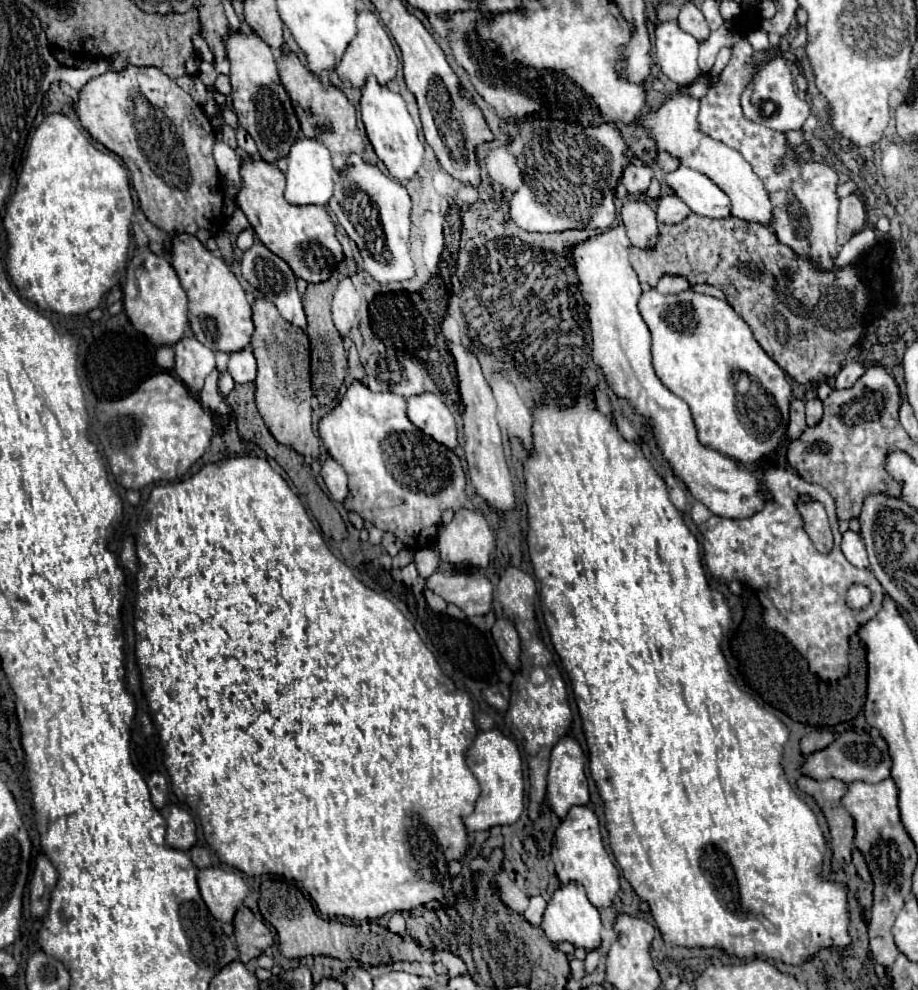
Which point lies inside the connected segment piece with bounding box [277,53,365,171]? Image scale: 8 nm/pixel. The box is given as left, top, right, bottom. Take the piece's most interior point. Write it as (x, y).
(326, 116)

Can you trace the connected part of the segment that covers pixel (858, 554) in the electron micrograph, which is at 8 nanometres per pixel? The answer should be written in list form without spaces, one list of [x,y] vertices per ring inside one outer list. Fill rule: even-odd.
[[[845,531],[843,533],[843,541],[841,541],[841,551],[843,555],[855,565],[855,567],[869,567],[869,561],[867,561],[867,551],[865,551],[865,545],[863,545],[863,539],[859,533],[855,531]]]

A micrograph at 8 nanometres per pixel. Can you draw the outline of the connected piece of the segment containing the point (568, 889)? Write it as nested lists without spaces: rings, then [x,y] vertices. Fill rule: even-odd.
[[[571,881],[569,885],[559,887],[553,893],[551,903],[545,909],[541,929],[545,931],[545,935],[555,945],[561,943],[561,941],[569,941],[571,945],[583,947],[585,951],[593,951],[593,949],[601,947],[601,929],[603,929],[603,925],[601,925],[601,919],[599,919],[599,911],[589,903],[583,885],[575,883],[575,881]]]

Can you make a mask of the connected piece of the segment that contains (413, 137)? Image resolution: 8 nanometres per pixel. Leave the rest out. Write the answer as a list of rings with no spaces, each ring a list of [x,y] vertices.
[[[369,77],[361,93],[363,93],[359,103],[361,119],[377,157],[385,163],[391,177],[395,177],[397,181],[409,181],[423,163],[423,143],[417,137],[419,131],[405,107],[403,97],[393,93],[389,87],[379,85],[375,77]]]

